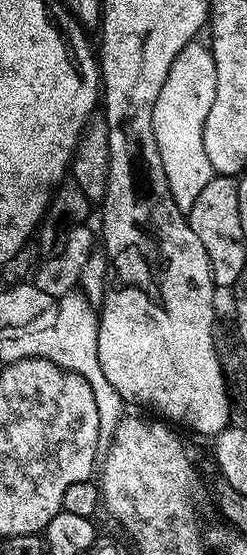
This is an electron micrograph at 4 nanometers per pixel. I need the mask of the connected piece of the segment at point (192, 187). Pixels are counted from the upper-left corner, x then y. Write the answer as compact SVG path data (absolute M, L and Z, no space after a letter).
M193 41L174 57L174 65L170 65L170 73L166 73L166 85L162 85L158 101L154 101L154 141L158 141L162 153L170 193L178 209L185 213L214 177L210 157L206 157L206 145L202 145L202 129L206 117L210 117L210 105L214 105L214 89L218 89L218 69L212 52L200 41Z

